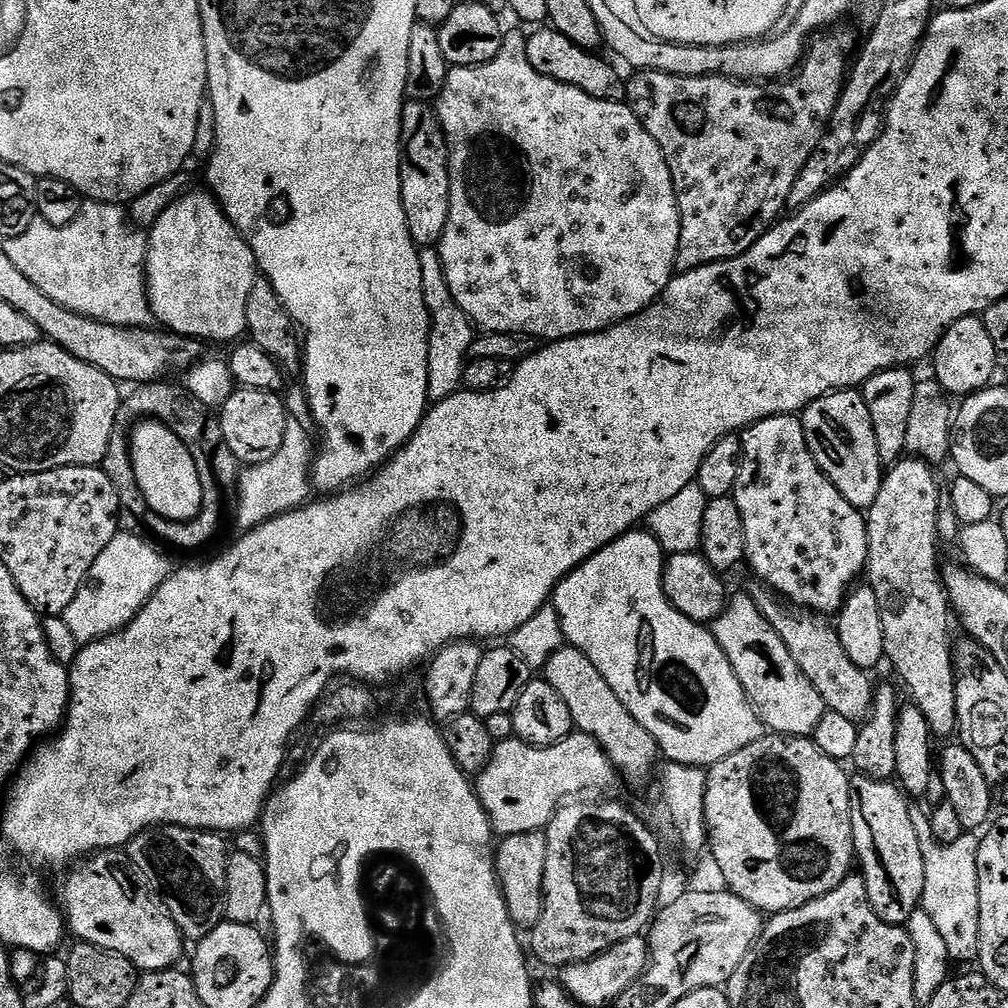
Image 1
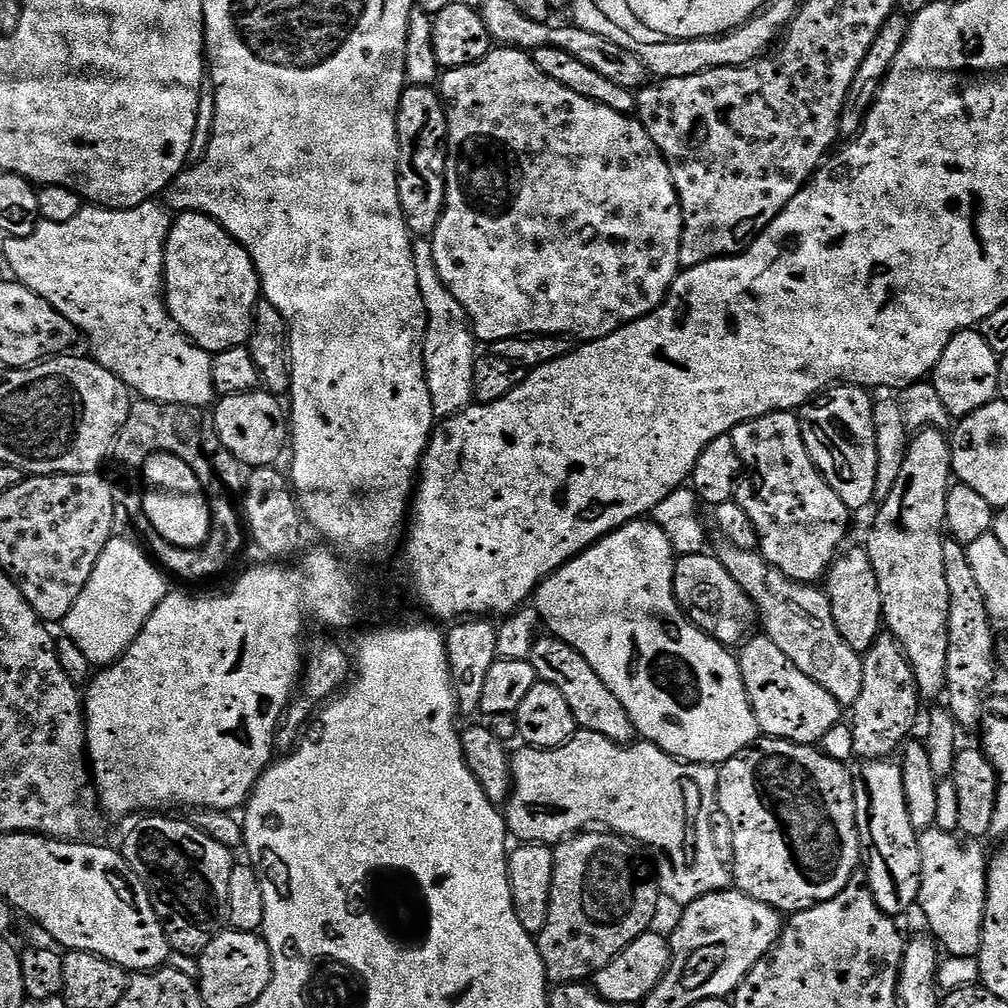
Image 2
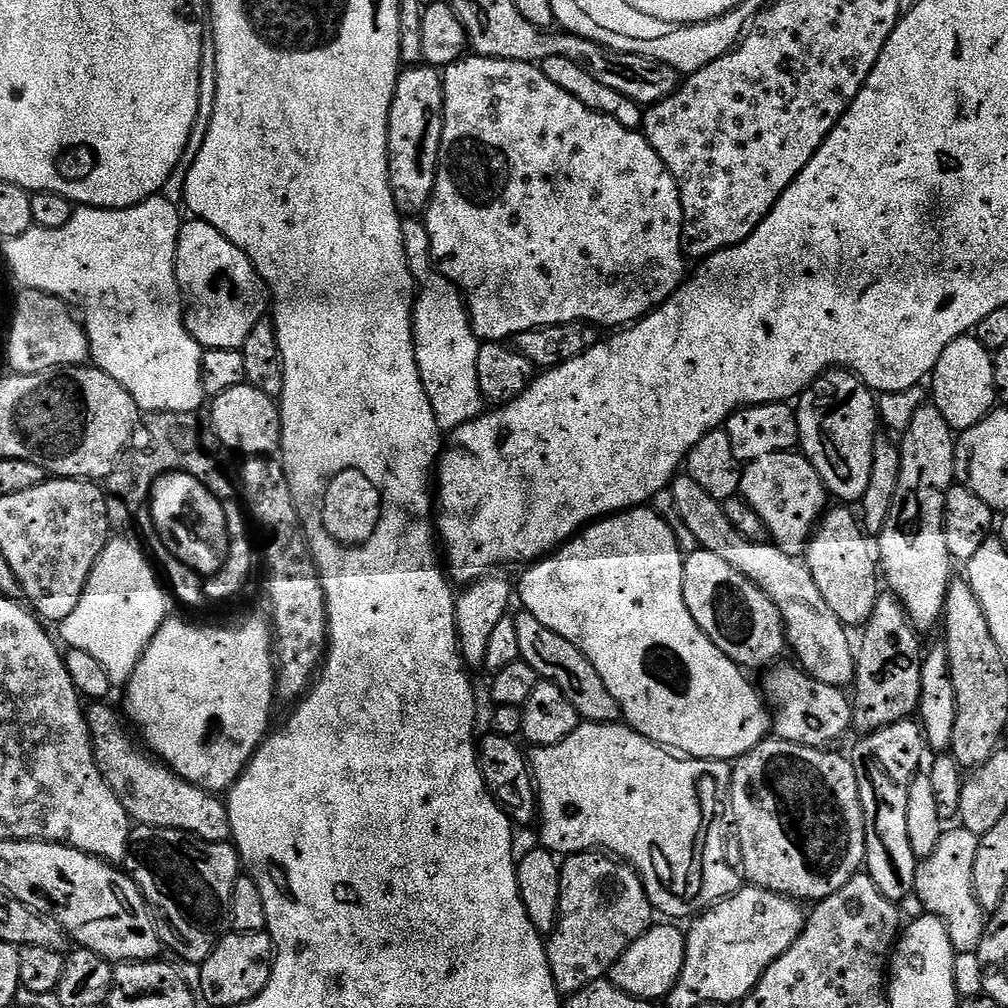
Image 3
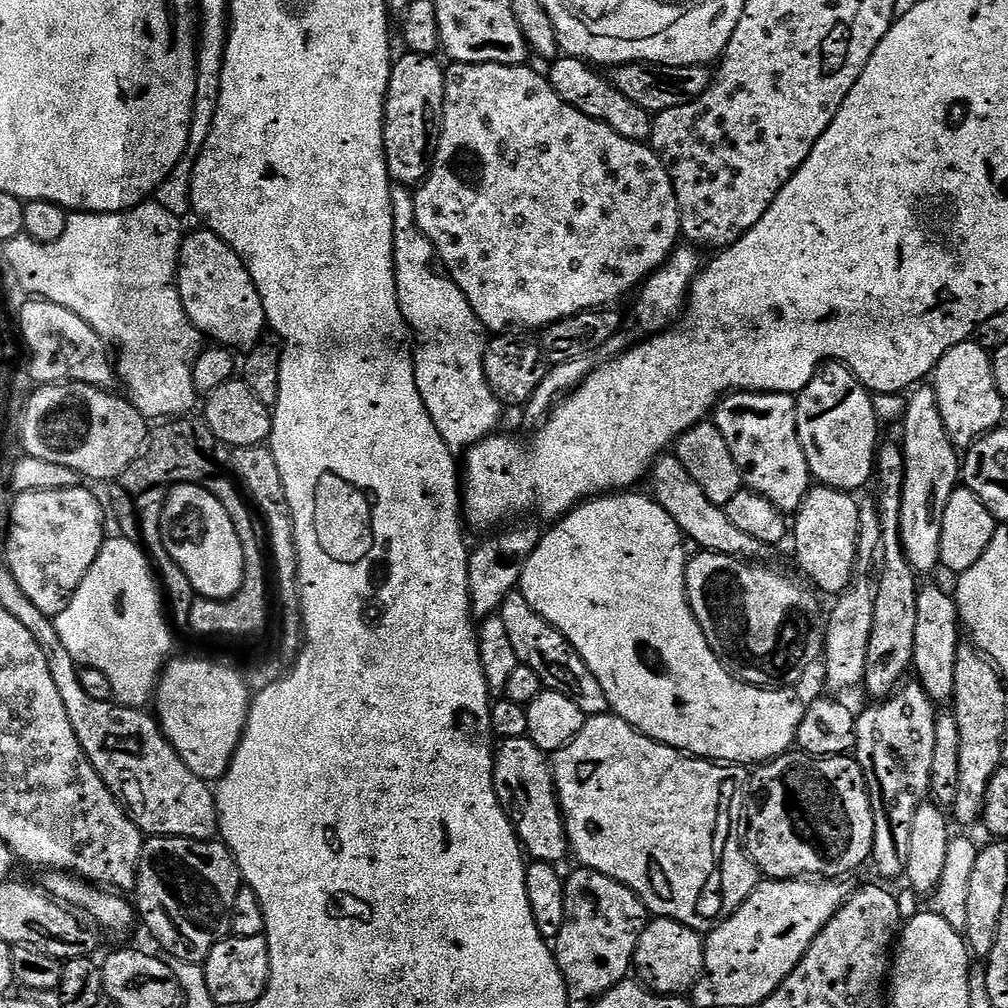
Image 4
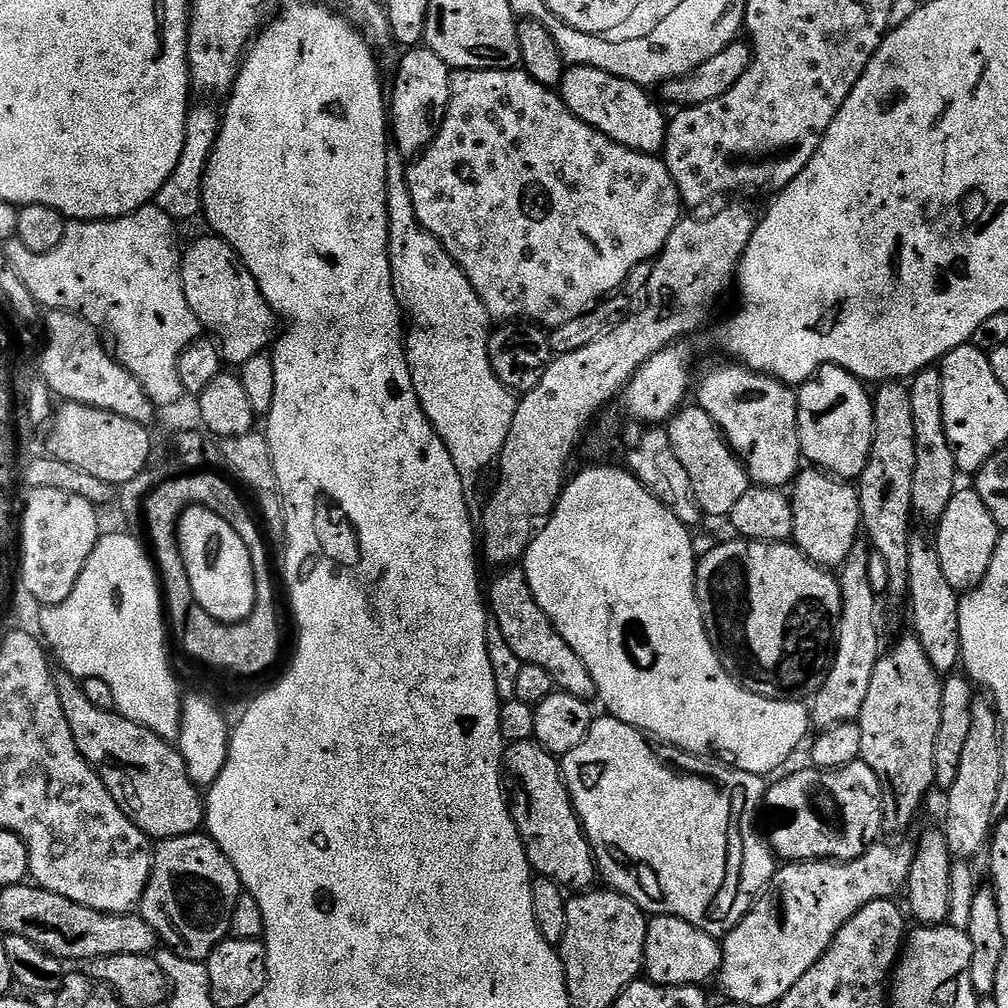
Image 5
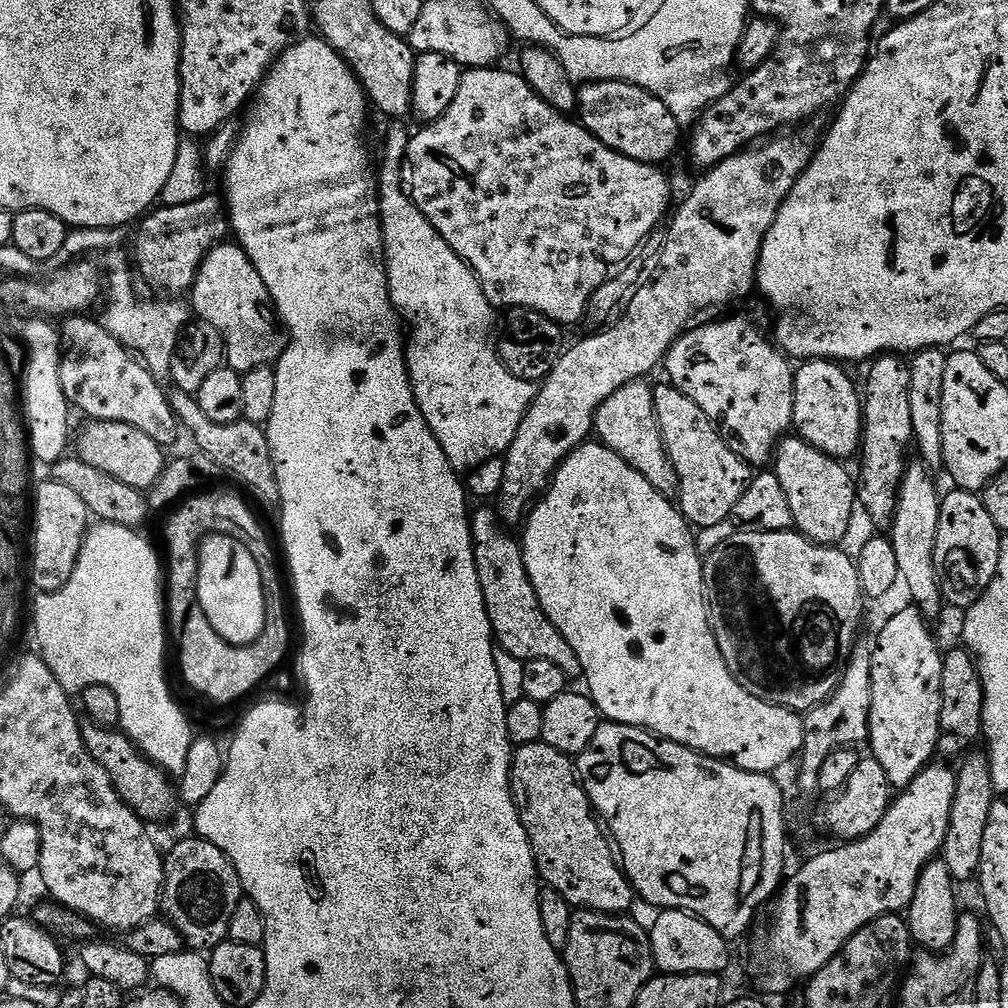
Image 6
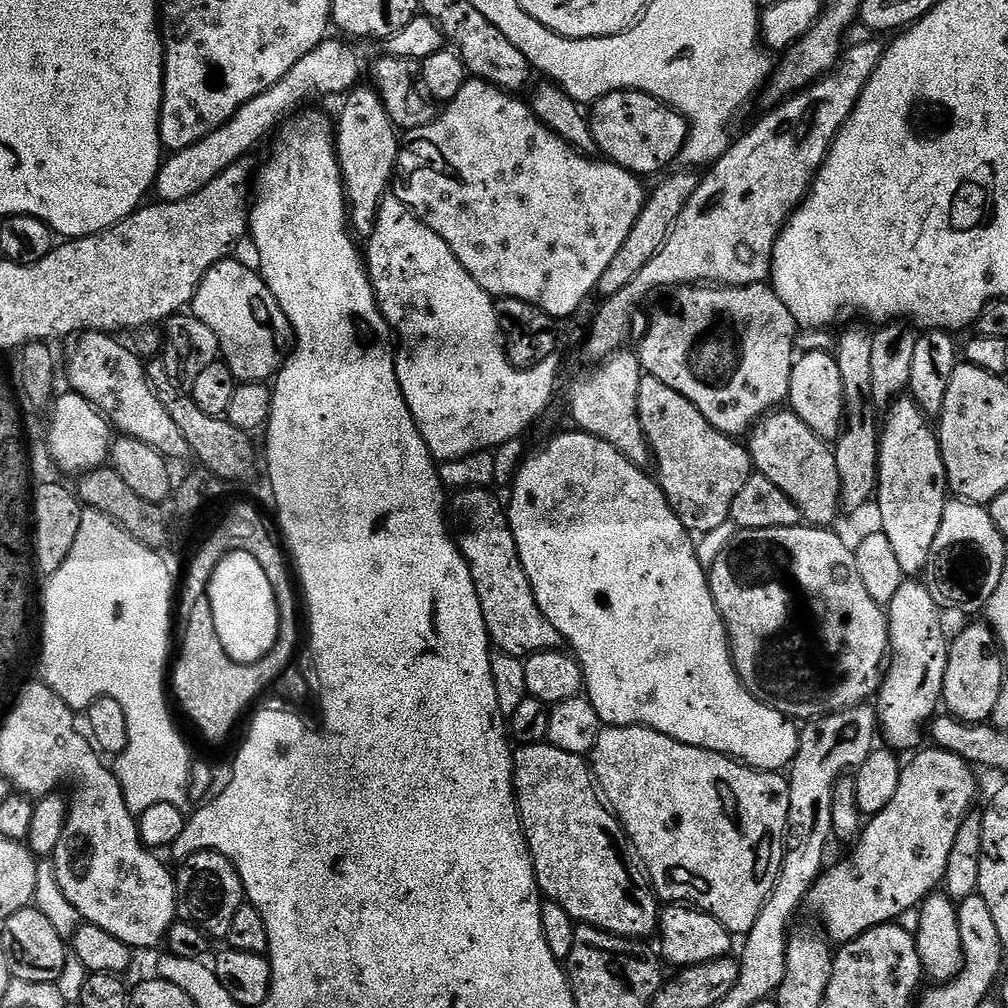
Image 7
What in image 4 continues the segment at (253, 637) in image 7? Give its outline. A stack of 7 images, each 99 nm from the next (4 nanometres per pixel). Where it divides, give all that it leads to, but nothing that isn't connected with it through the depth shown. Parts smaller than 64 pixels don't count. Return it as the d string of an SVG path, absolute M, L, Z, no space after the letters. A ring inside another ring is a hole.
M177 484L164 497L158 533L182 573L186 574L197 597L226 601L244 583L242 538L226 514L226 506L200 484Z

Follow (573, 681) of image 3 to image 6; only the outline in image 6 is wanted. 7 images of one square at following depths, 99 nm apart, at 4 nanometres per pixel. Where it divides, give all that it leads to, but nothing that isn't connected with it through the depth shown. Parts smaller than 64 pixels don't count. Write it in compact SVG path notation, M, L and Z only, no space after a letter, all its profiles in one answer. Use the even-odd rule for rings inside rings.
M480 508L471 513L472 547L476 550L478 566L478 582L482 586L482 598L486 602L486 614L490 618L490 626L495 643L505 648L514 658L525 662L545 660L554 662L558 670L562 670L570 678L581 675L578 654L570 650L570 642L562 638L562 634L546 618L538 602L538 594L528 577L524 565L522 544L502 527L497 509Z

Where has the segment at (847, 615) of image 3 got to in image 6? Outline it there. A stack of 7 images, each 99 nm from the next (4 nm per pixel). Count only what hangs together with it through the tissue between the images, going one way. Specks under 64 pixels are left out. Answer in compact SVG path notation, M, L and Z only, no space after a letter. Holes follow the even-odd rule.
M796 434L785 436L776 449L774 471L778 482L782 482L786 502L790 502L795 531L816 544L839 545L852 528L852 515L858 512L857 481L840 464L837 457L827 456Z

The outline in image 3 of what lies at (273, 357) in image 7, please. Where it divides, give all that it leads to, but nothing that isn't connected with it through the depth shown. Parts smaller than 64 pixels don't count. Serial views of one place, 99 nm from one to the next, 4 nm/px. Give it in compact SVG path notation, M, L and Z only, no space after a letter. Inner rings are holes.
M188 218L180 225L180 233L178 234L178 250L176 251L176 281L180 287L183 307L186 309L184 313L184 323L188 325L190 334L198 341L201 348L207 350L209 348L217 348L218 350L230 350L231 348L243 348L246 338L250 338L250 330L254 330L254 326L262 319L260 312L260 292L262 296L262 284L256 275L256 267L250 262L250 258L246 258L246 254L242 250L238 250L238 246L234 246L234 242L227 240L225 236L218 230L214 230L214 226L210 226L205 220Z

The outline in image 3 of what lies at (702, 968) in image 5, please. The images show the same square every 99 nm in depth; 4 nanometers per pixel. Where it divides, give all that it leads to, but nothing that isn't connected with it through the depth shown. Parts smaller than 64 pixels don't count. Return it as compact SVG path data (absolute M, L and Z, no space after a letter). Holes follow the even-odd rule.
M653 923L651 928L647 928L625 950L622 958L618 958L618 962L614 962L610 979L614 986L618 986L618 990L622 990L634 998L642 998L653 1002L663 1001L670 994L670 990L674 990L686 962L686 942L688 937L683 927L675 928L672 924L675 923Z

